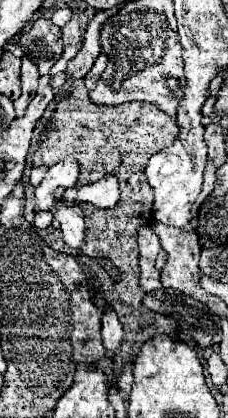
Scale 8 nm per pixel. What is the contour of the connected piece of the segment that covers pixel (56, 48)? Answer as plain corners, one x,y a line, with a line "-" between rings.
43,17
33,23
31,31
23,35
19,43
23,45
25,55
29,55
29,59
33,59
33,63
39,67
41,75
47,75
63,53
61,29

